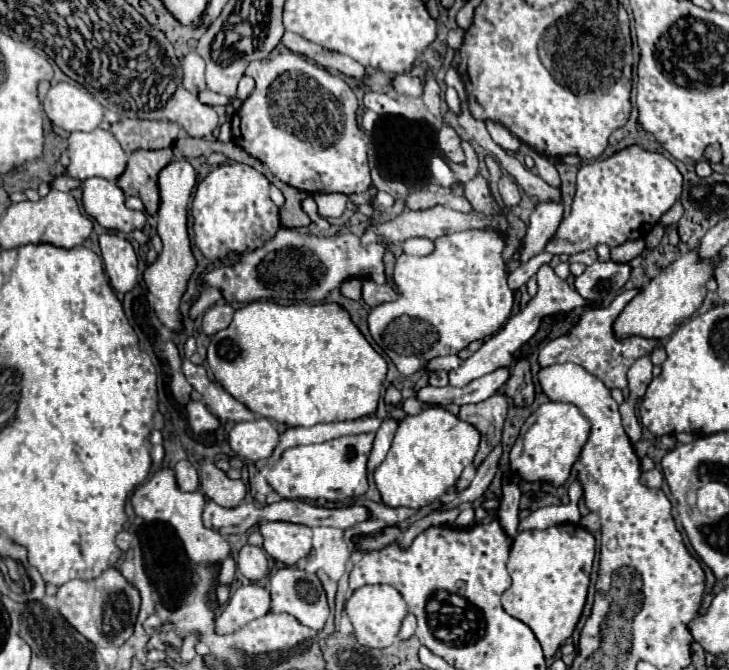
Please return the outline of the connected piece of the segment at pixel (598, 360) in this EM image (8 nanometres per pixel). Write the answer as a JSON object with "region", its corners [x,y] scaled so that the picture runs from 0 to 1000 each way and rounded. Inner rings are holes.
{"region":[[[875,430],[867,433],[856,433],[850,436],[840,454],[834,457],[807,457],[801,460],[801,466],[796,469],[793,481],[779,493],[779,499],[760,504],[757,510],[752,510],[738,531],[738,543],[743,549],[765,543],[765,540],[787,540],[801,546],[807,555],[812,555],[815,561],[820,561],[837,582],[840,579],[850,579],[856,582],[859,573],[859,555],[861,549],[870,543],[872,534],[878,531],[892,531],[894,522],[905,513],[905,507],[900,504],[881,504],[881,501],[861,501],[861,504],[848,504],[842,499],[842,478],[848,475],[848,469],[856,463],[856,457],[875,439]]]}

